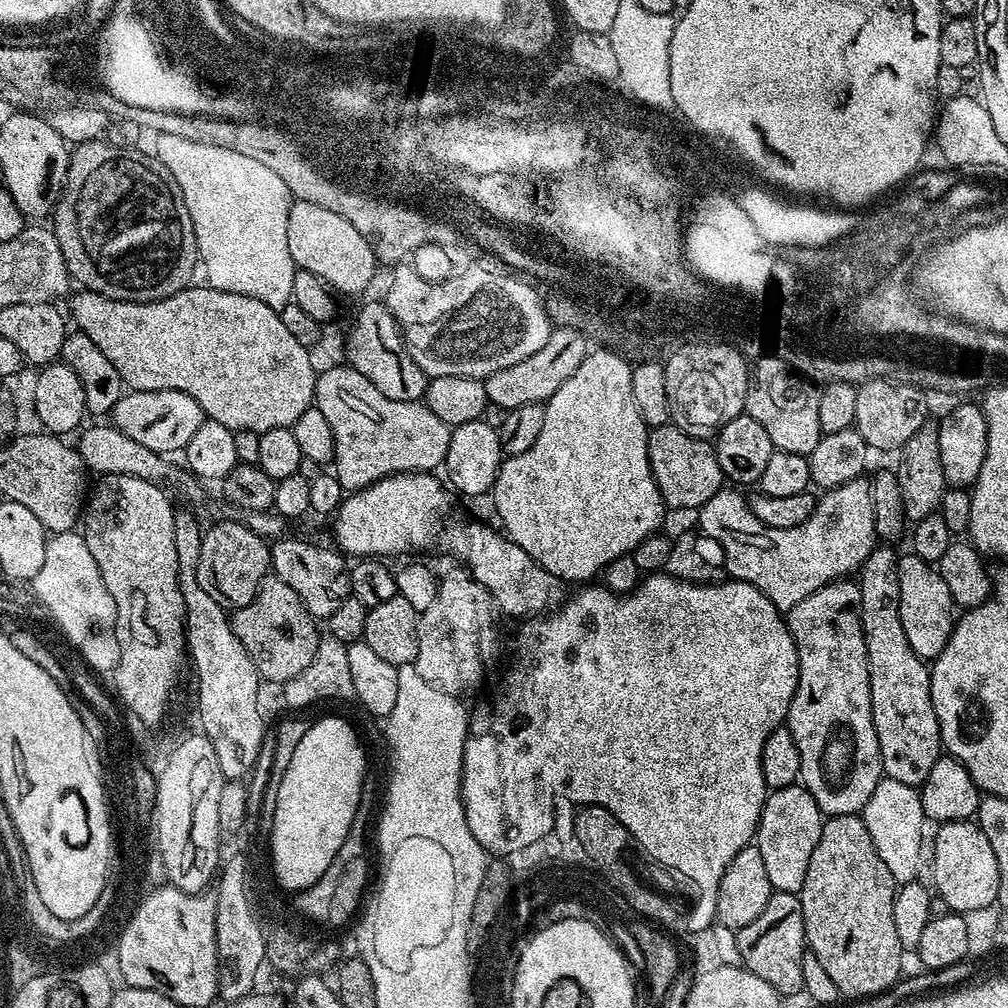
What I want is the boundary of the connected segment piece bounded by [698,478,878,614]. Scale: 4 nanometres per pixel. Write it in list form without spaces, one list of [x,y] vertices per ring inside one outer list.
[[[867,479],[851,480],[837,488],[827,489],[817,499],[816,508],[798,526],[789,528],[765,528],[760,519],[752,512],[751,503],[744,500],[743,491],[732,486],[721,488],[710,502],[698,509],[700,528],[724,551],[724,568],[733,580],[741,580],[766,594],[770,602],[779,612],[786,614],[802,598],[814,594],[822,586],[831,584],[834,580],[842,580],[859,573],[872,549],[877,547],[878,537],[874,526],[874,506],[870,495],[870,484]]]

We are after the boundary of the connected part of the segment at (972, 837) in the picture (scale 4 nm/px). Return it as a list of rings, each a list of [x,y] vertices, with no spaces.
[[[959,820],[949,824],[939,825],[935,829],[936,841],[932,844],[932,876],[936,879],[935,891],[948,903],[949,909],[956,914],[969,914],[968,912],[980,912],[991,904],[997,903],[998,894],[998,858],[994,858],[994,849],[986,834],[982,834],[979,824],[968,820]]]

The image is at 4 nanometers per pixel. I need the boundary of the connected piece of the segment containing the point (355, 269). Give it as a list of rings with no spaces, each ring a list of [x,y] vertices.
[[[293,199],[286,222],[286,242],[290,246],[290,258],[297,268],[318,274],[318,278],[322,278],[329,289],[341,297],[366,291],[376,276],[378,261],[370,242],[366,242],[350,222],[334,214],[334,210],[314,206],[314,202]]]

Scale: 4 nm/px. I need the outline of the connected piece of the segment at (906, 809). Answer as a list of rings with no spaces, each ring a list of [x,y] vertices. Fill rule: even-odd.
[[[881,777],[860,815],[866,822],[879,857],[886,863],[897,885],[913,883],[919,877],[917,874],[922,862],[922,838],[926,825],[919,791],[905,783]]]

